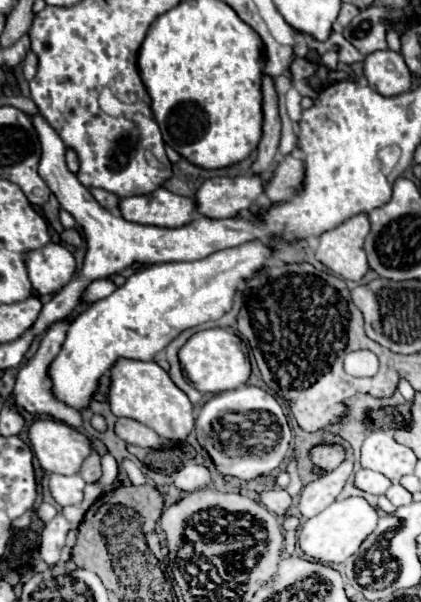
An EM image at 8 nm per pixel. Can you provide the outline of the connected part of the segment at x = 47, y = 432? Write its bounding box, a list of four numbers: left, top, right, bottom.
[28,419,92,475]

